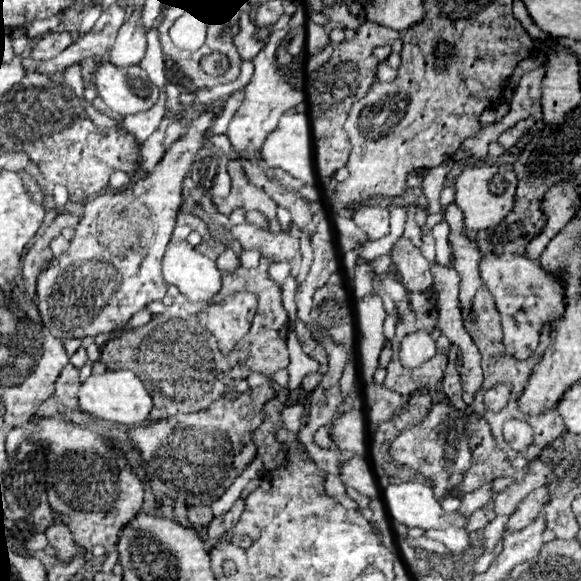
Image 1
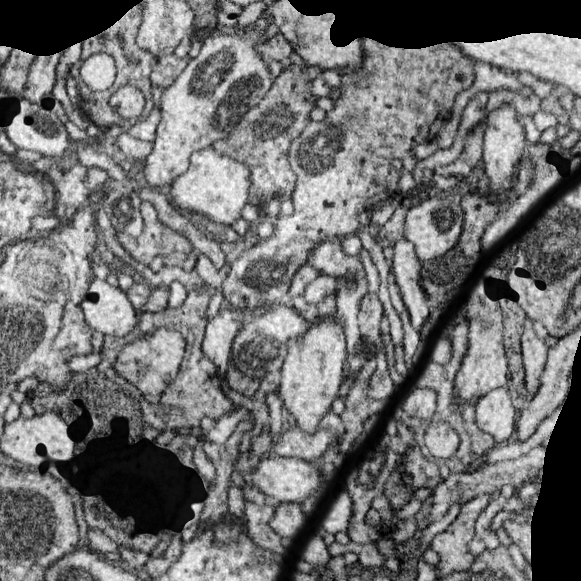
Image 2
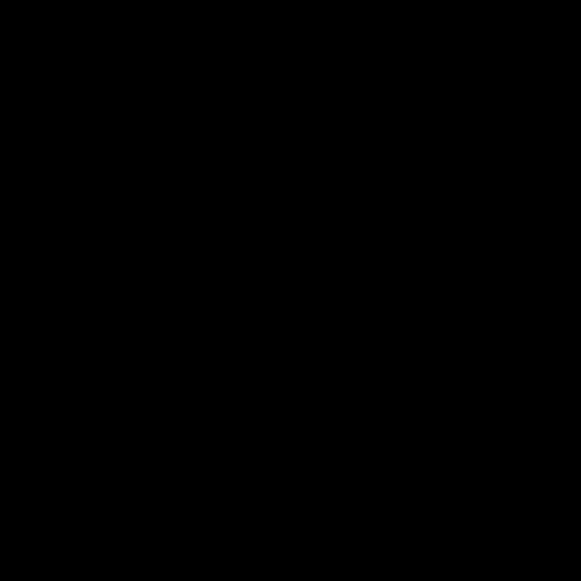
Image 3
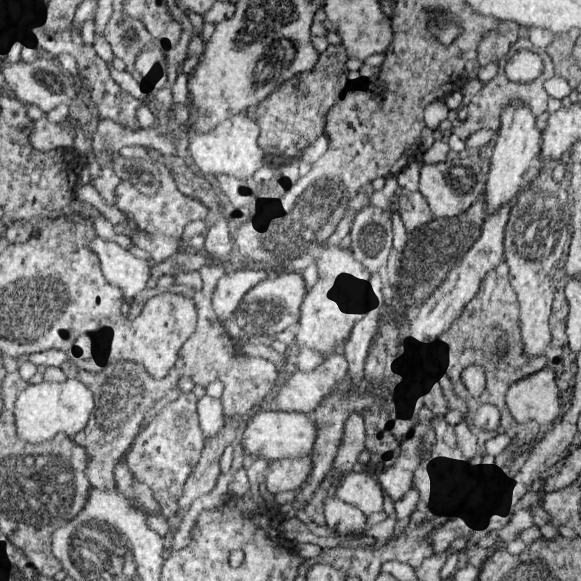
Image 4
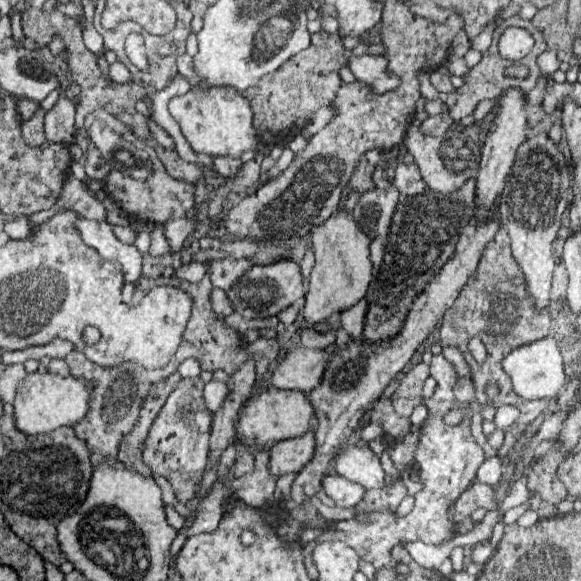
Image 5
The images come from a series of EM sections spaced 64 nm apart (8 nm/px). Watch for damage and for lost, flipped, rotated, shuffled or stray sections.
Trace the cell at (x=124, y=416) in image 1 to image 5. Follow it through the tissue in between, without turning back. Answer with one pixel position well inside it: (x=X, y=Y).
(x=45, y=402)

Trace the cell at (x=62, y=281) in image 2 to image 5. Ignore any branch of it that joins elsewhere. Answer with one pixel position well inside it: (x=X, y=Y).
(x=39, y=289)

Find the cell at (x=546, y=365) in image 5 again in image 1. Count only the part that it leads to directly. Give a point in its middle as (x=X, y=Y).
(x=576, y=408)

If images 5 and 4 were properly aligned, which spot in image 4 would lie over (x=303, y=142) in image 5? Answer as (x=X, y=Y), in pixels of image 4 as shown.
(x=308, y=161)

